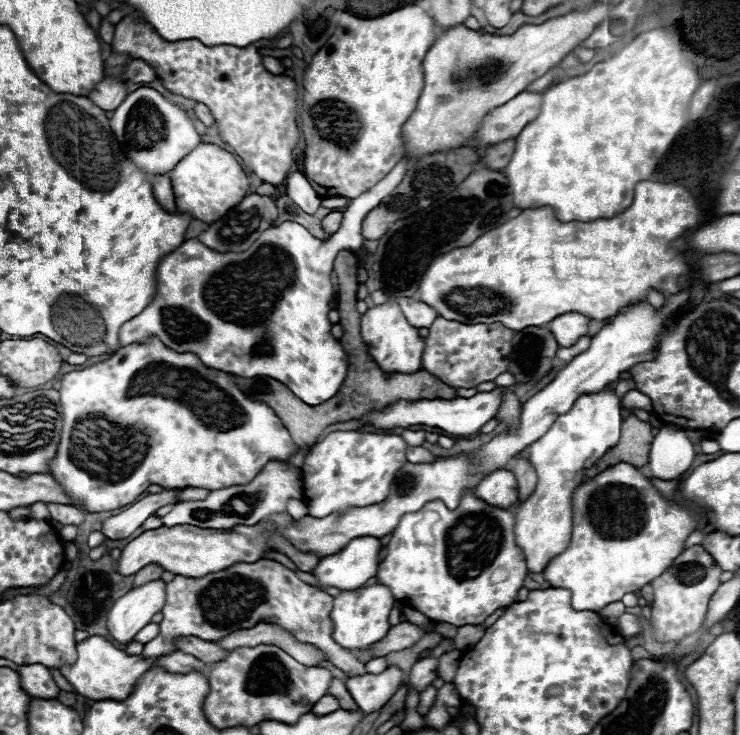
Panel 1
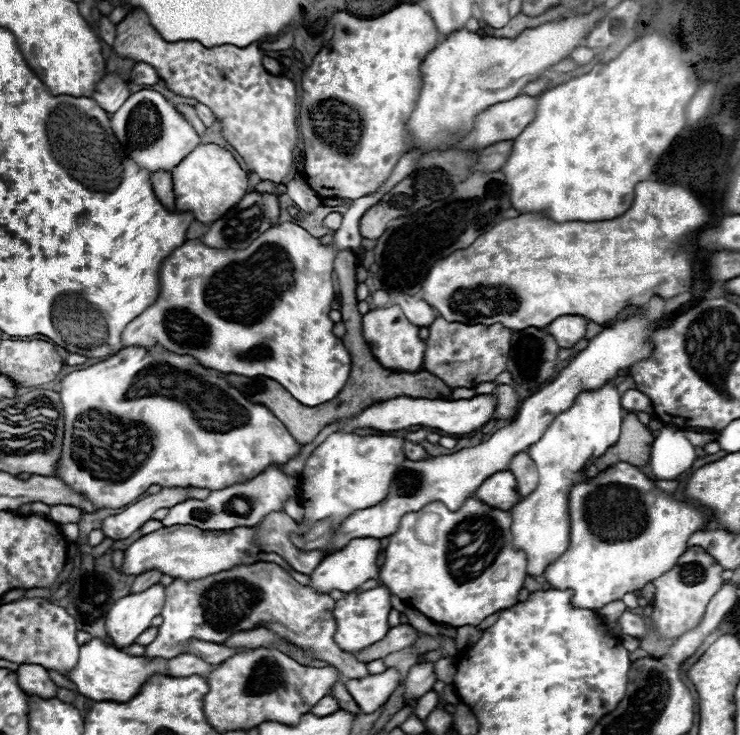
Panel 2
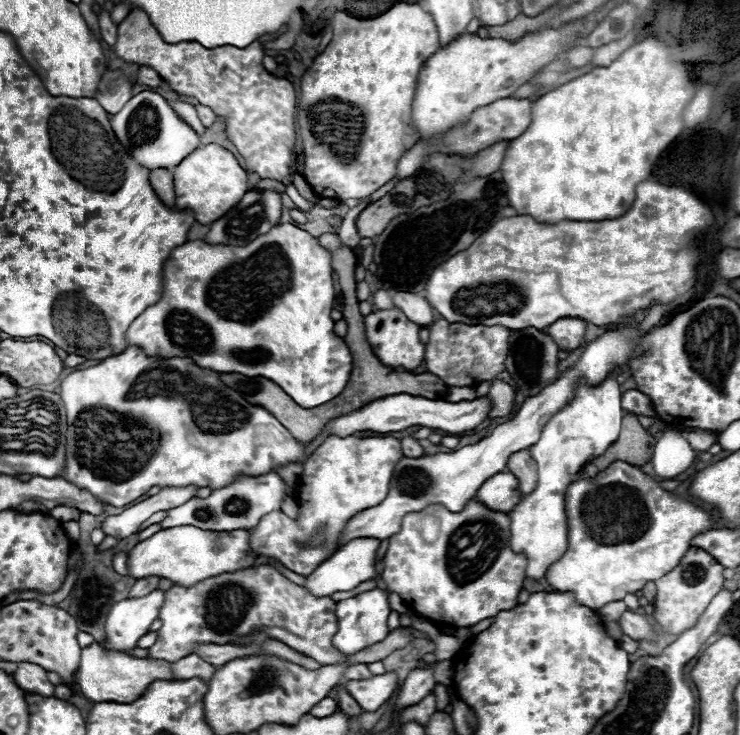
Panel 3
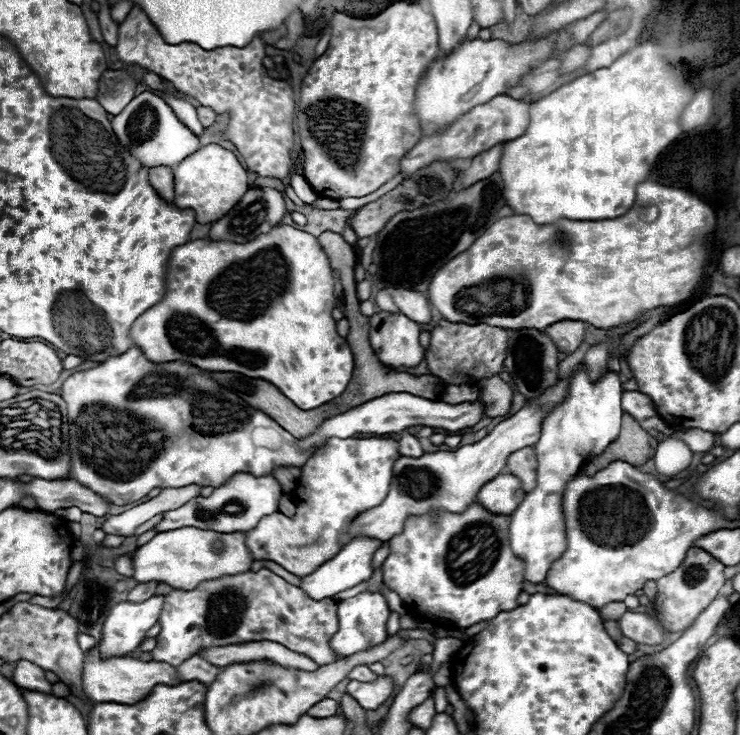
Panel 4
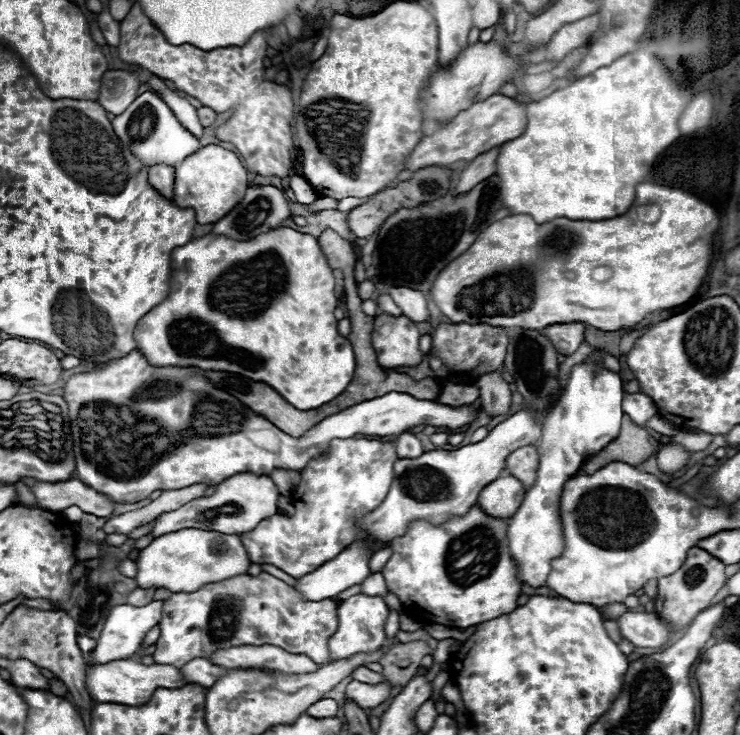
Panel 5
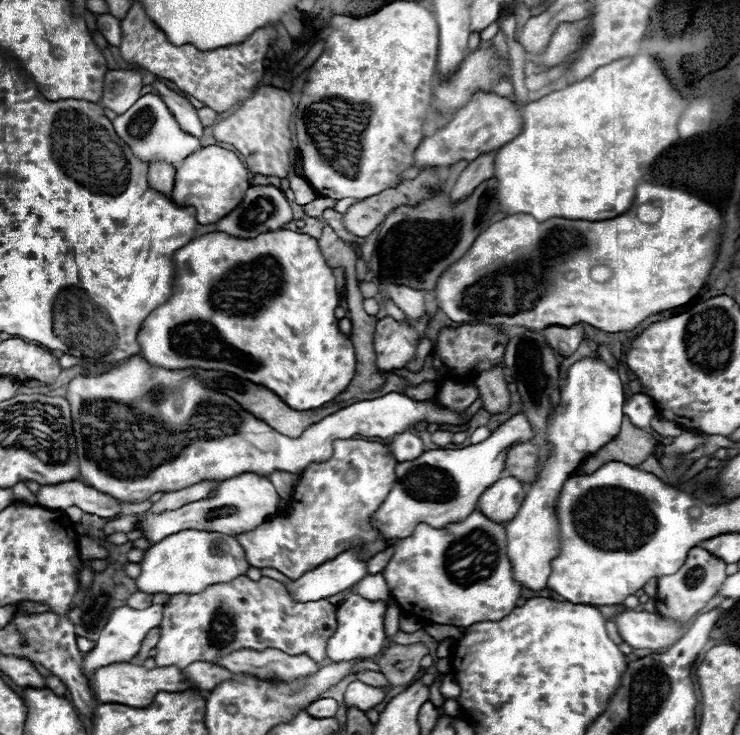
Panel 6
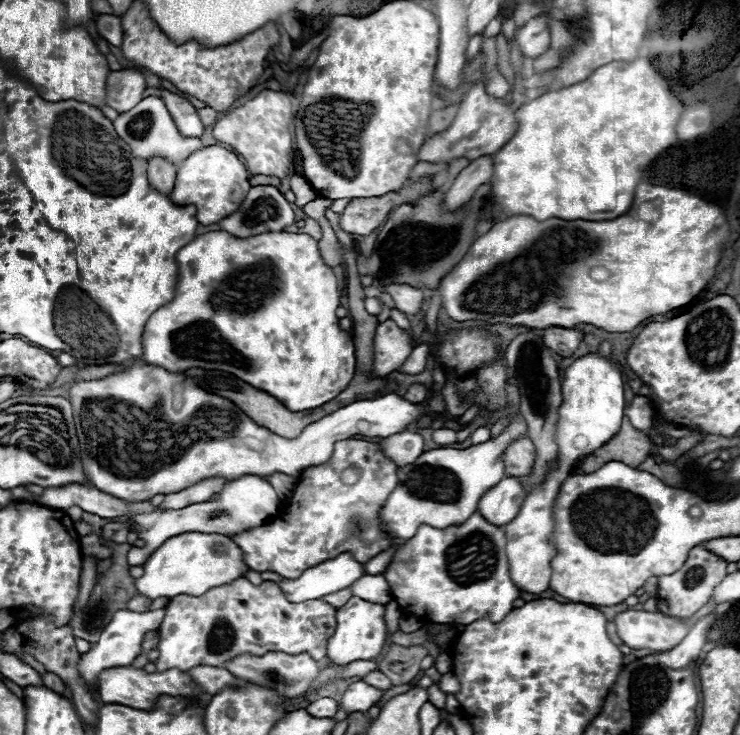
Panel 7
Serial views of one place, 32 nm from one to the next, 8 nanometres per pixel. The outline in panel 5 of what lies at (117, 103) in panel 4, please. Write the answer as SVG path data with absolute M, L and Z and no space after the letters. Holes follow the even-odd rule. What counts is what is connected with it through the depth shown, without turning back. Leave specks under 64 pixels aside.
M108 70L102 76L98 102L108 112L120 114L124 112L124 108L128 108L128 104L132 104L132 100L136 100L138 86L140 86L138 76L126 70Z

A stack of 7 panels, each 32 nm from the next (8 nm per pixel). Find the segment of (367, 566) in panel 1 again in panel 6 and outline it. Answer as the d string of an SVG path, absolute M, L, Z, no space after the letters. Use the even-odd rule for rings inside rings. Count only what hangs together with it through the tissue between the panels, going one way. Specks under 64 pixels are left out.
M346 550L336 558L320 564L318 568L306 572L292 584L286 584L286 588L300 602L322 600L358 584L364 576L368 576L366 560L358 558L358 550Z

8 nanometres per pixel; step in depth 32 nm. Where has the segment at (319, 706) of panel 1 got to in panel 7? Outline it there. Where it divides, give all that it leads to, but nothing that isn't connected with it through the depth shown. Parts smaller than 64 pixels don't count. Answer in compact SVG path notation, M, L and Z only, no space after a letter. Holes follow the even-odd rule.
M318 698L306 706L306 712L316 718L334 718L338 710L338 702L332 698Z

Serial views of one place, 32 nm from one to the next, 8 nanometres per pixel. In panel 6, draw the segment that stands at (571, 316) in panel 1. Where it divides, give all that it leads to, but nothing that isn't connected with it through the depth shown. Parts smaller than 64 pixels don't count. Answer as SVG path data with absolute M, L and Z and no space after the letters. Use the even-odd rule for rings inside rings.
M574 324L574 326L548 326L542 330L542 336L552 344L552 348L560 356L570 356L576 352L580 342L584 340L584 326Z

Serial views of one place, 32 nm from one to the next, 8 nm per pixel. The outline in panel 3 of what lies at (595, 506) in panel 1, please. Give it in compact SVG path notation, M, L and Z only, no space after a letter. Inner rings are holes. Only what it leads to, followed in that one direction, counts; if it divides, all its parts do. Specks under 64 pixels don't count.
M614 462L594 478L572 482L566 492L566 514L568 550L546 570L546 580L554 590L570 590L578 604L592 610L622 600L626 594L642 590L646 582L668 574L690 548L690 540L696 534L710 530L714 524L712 516L702 508L662 490L652 476L646 476L642 470L626 462Z

